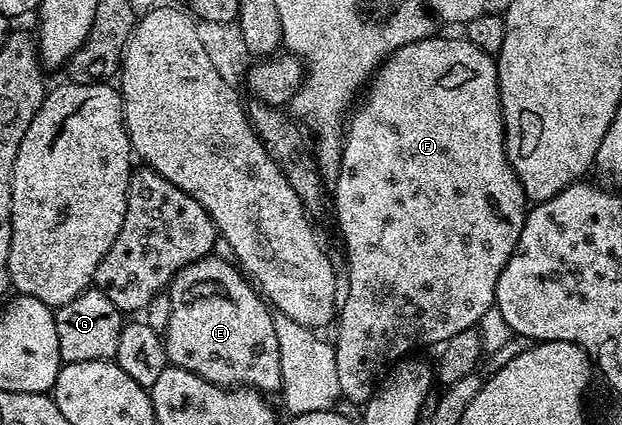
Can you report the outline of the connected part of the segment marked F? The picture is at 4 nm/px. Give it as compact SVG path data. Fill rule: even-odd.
M467 38L436 39L416 40L412 44L396 48L392 55L376 69L359 101L360 109L358 104L342 132L340 168L336 171L334 183L336 183L336 224L340 227L340 236L344 239L344 252L348 255L348 301L345 304L343 301L338 308L334 347L340 395L344 400L348 399L350 403L357 406L367 404L368 397L374 391L374 381L385 371L386 366L407 357L408 347L411 344L439 346L445 340L454 338L454 334L462 334L462 330L476 328L479 325L482 314L486 314L486 310L490 310L495 305L498 278L506 262L510 262L510 254L514 254L514 246L522 234L524 225L526 197L510 166L508 155L504 153L504 119L500 109L495 59L478 50L478 46L474 46Z

